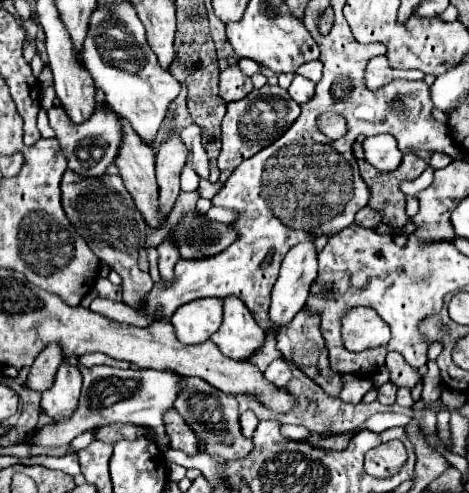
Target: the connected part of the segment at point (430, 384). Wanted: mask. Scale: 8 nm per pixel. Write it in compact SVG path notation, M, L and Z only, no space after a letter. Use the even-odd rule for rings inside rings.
M428 361L427 368L427 374L422 378L422 399L426 403L431 403L440 398L443 385L436 361Z

